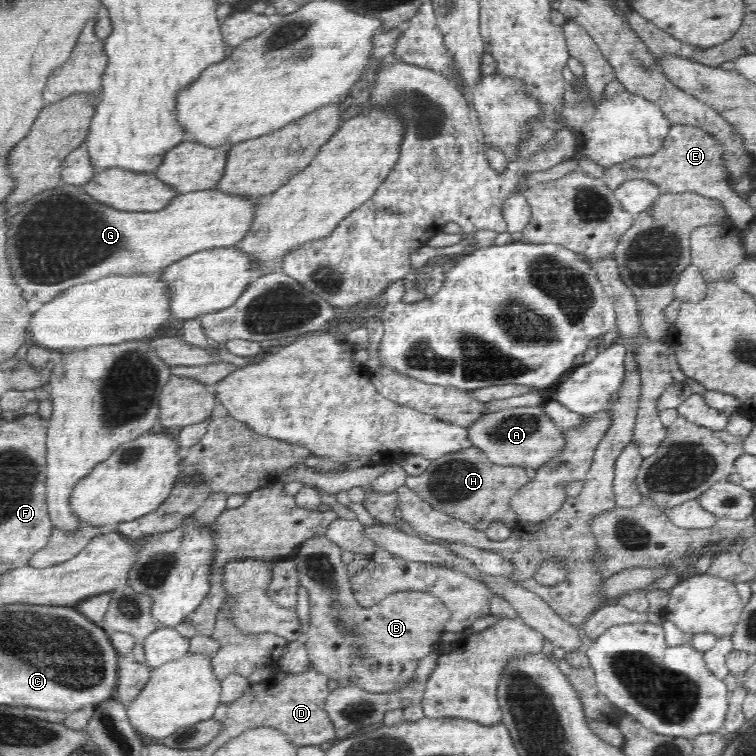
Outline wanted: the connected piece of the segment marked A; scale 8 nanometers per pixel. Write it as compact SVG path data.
M541 405L505 408L486 413L469 426L468 439L471 440L473 447L484 452L494 464L535 470L548 464L550 458L560 454L560 450L566 446L563 429L554 424Z

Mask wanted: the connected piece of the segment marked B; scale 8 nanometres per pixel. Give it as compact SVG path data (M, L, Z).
M320 536L312 538L312 540L302 545L291 556L292 560L296 563L297 572L299 575L299 582L301 586L306 588L309 596L309 630L304 636L305 648L307 650L307 656L314 669L325 674L330 680L336 680L339 686L357 686L367 690L368 692L376 693L391 693L398 690L400 687L411 683L411 680L416 677L416 667L419 665L421 658L427 657L434 650L438 650L437 644L439 643L440 635L446 631L445 624L451 619L450 609L437 597L427 592L422 591L400 591L391 595L388 595L381 603L368 608L364 608L357 604L355 596L353 595L352 585L350 585L350 578L347 574L347 564L342 562L341 552L343 550L329 538Z

